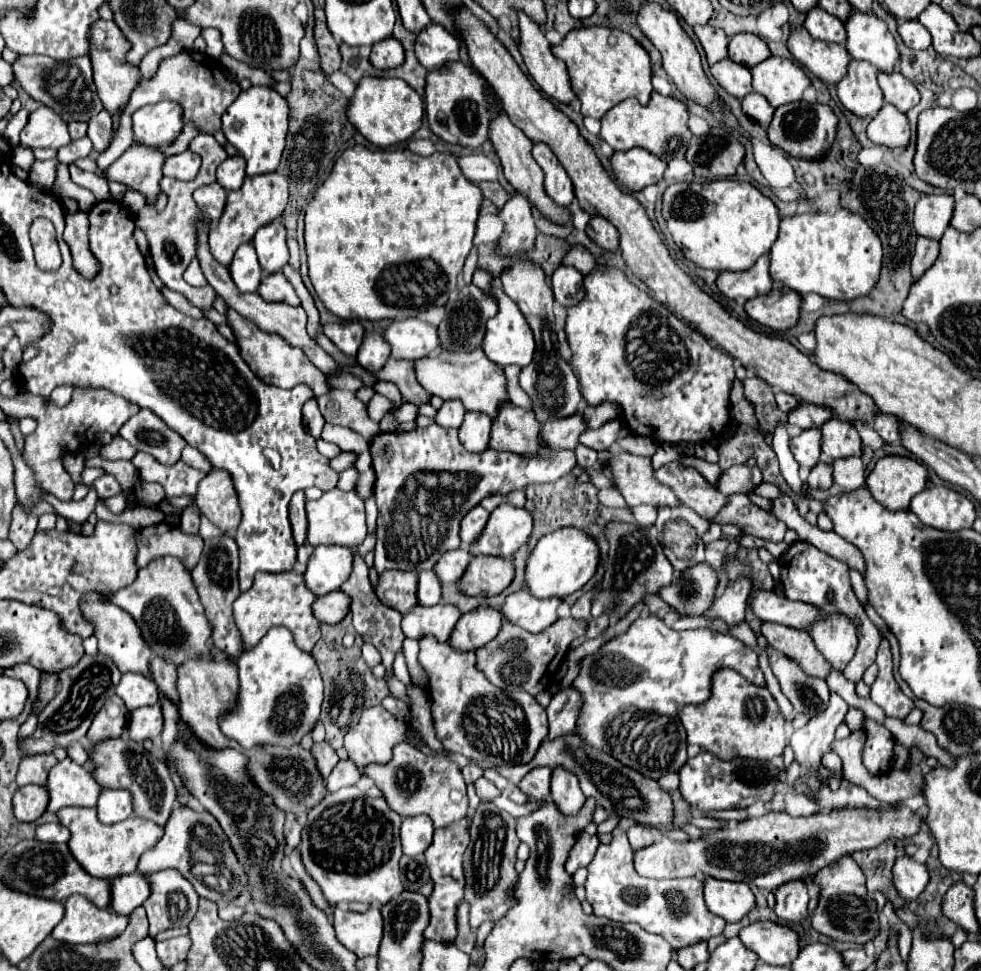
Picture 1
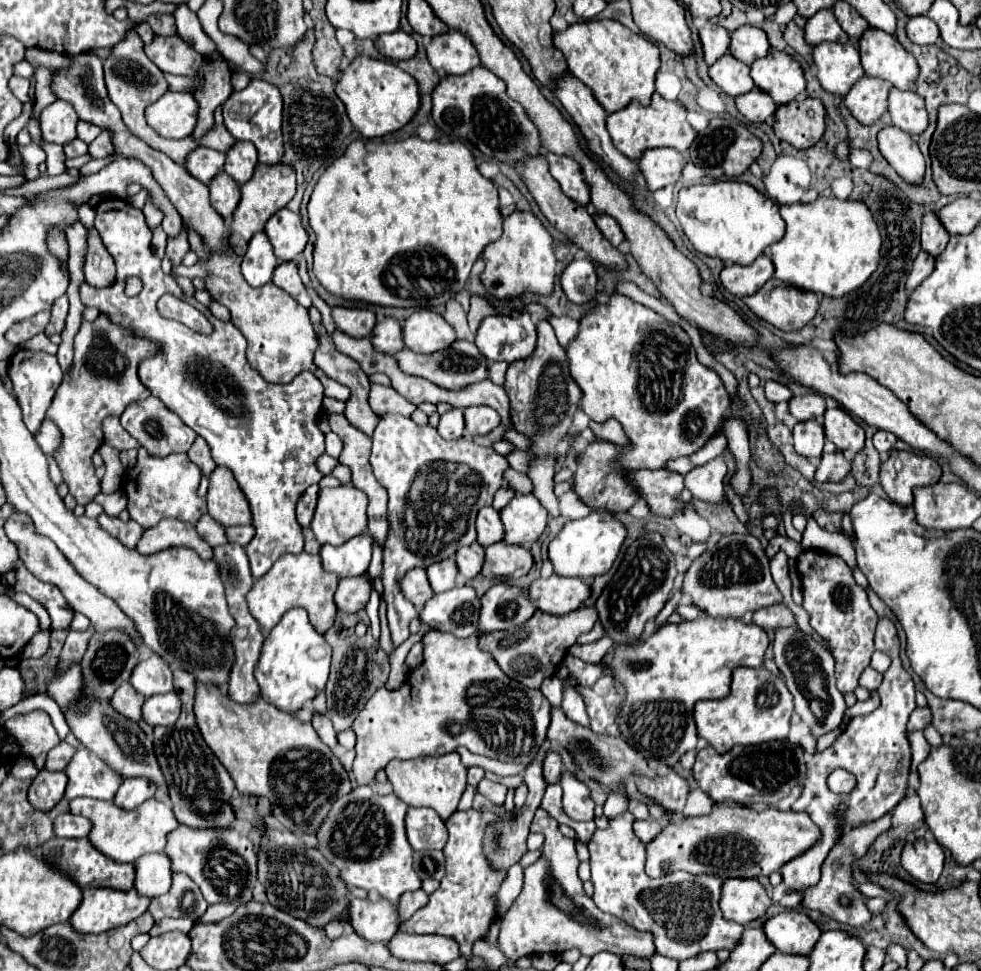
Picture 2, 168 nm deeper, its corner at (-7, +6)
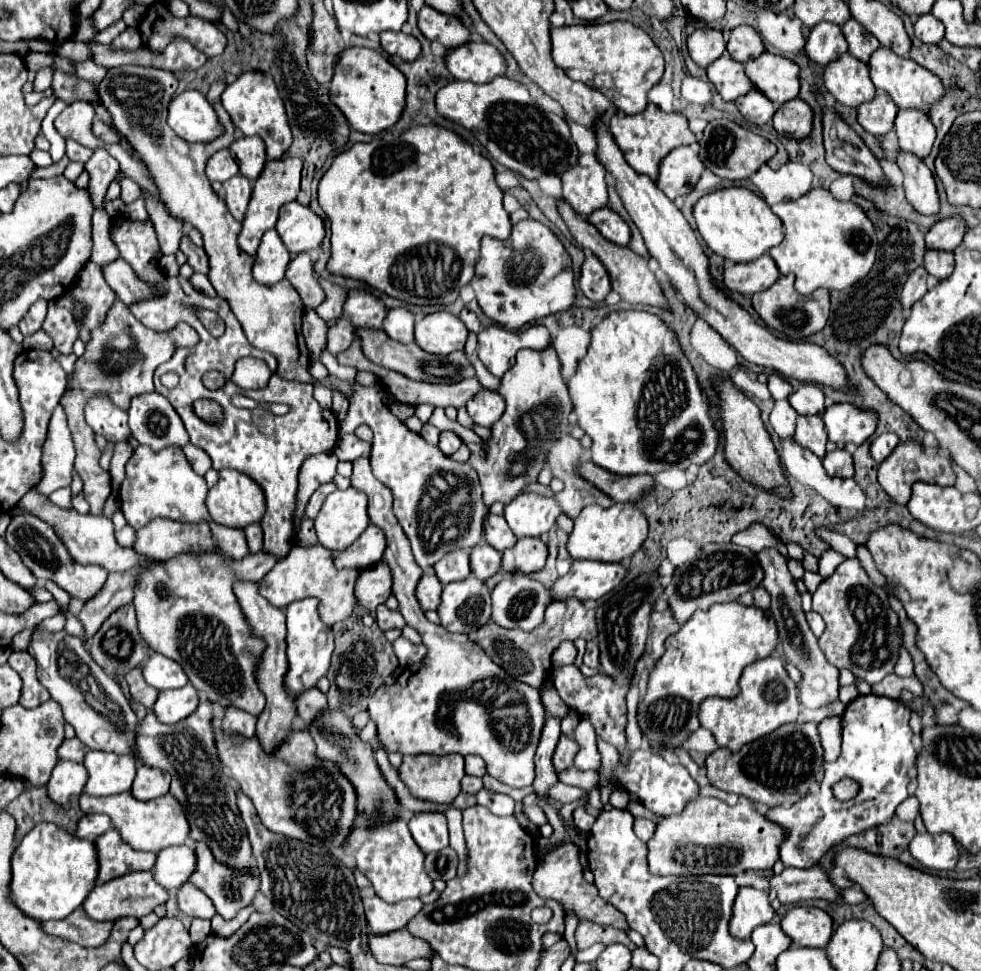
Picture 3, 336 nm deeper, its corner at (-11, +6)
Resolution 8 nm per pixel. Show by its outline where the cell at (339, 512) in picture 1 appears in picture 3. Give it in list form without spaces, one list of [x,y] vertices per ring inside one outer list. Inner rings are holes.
[[[354,487],[346,491],[336,489],[328,495],[318,517],[314,519],[318,541],[330,551],[344,551],[350,547],[368,523],[366,495]]]

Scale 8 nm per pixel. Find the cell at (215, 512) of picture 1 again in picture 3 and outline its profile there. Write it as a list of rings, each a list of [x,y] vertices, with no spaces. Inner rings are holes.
[[[222,469],[218,483],[208,491],[206,497],[206,509],[210,517],[226,527],[238,527],[244,529],[250,523],[256,523],[264,517],[266,503],[264,503],[264,491],[254,479],[248,479],[244,473],[236,469]]]

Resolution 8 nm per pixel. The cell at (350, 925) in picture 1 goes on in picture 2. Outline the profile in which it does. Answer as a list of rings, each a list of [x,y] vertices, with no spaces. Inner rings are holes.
[[[352,899],[350,901],[350,925],[362,939],[370,943],[388,943],[398,931],[396,907],[386,899]]]

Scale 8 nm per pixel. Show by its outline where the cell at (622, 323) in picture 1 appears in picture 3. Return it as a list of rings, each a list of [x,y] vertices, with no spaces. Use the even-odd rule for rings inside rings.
[[[620,311],[620,313],[610,313],[602,323],[598,323],[592,329],[592,341],[590,341],[588,353],[578,363],[576,375],[568,383],[568,391],[570,391],[570,399],[572,399],[572,405],[574,405],[576,417],[578,417],[578,425],[592,439],[590,459],[598,467],[602,467],[606,471],[612,471],[614,475],[640,475],[640,473],[656,475],[656,473],[666,471],[670,467],[688,469],[690,465],[704,465],[708,459],[712,459],[712,455],[714,455],[714,451],[718,447],[718,431],[714,429],[712,419],[708,417],[708,403],[706,403],[706,399],[702,395],[698,379],[696,379],[696,375],[694,375],[688,359],[684,357],[684,353],[682,353],[682,349],[680,349],[680,345],[676,341],[674,331],[670,327],[666,327],[654,313],[648,313],[648,311]]]

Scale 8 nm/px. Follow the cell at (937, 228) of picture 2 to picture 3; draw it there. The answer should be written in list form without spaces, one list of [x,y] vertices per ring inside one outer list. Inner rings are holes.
[[[928,249],[926,257],[924,257],[924,269],[930,275],[934,275],[938,281],[946,279],[954,271],[954,255],[950,251],[932,251],[932,249]]]

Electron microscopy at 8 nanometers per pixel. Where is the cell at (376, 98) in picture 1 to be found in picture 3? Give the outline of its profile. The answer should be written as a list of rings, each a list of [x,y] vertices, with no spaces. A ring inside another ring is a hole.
[[[348,47],[338,55],[334,77],[330,81],[330,99],[340,107],[350,127],[360,133],[376,135],[392,127],[404,109],[406,79],[404,75],[378,51],[366,47]]]

